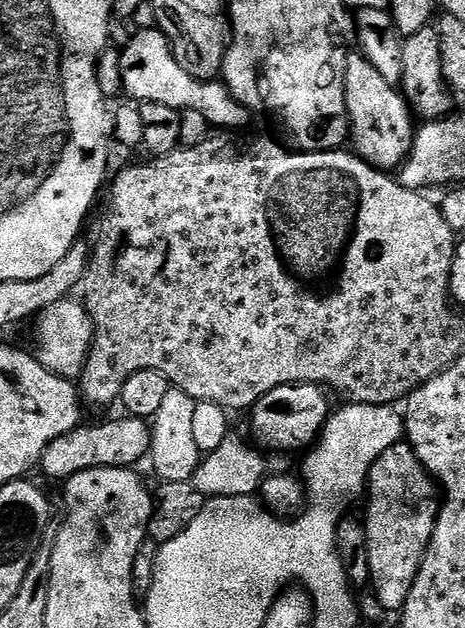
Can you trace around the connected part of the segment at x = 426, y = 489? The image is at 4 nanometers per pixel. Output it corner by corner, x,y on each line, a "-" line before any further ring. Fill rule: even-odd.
406,444
391,446
374,461
368,479
368,494
369,490
370,503
364,517
368,536
369,585
374,586
374,594
384,609
398,612
412,592
412,584
430,547
438,523
440,494
435,479

